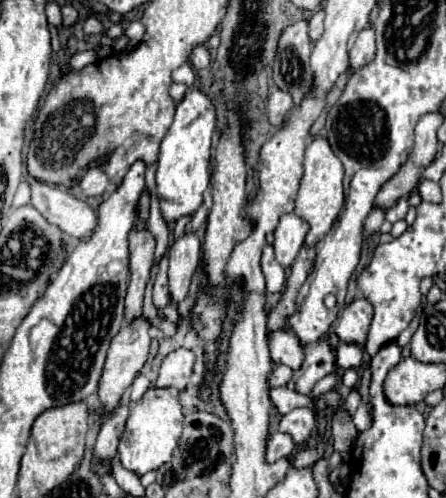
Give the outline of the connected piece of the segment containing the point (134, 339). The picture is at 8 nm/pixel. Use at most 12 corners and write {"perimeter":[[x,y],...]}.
{"perimeter":[[144,318],[122,324],[98,384],[102,416],[118,406],[150,348]]}

